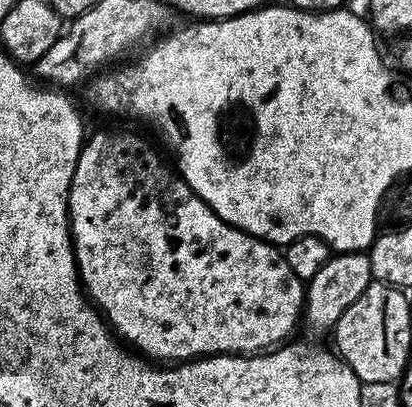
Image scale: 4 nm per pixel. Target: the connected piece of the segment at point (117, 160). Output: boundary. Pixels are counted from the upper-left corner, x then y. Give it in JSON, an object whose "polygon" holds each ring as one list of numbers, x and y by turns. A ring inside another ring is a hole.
{"polygon":[[99,132,92,140,90,137,90,139,84,143,83,147,78,149,78,153,79,157,75,163,73,178,71,179,71,189,67,191,67,218,71,222,71,244,75,248,75,267,79,269,79,282,83,285,87,299,92,301,95,307,99,309,120,341,133,346,134,351,138,353,138,355,152,362,186,362,189,360,197,360,200,356,246,356,248,354,258,354,282,345,284,342,292,339,291,331,293,331,298,324,301,324,303,302,305,299,305,284,304,281,298,280,298,278,295,277,293,270,289,270,289,262,285,262,282,251,280,251,276,245,269,244,265,240,259,240,255,236,249,235,248,232,242,232,239,228,234,228,233,225,226,224,225,221,183,181,182,176,179,175,178,171,176,171,168,161,167,165,141,137,134,136,131,132]]}

